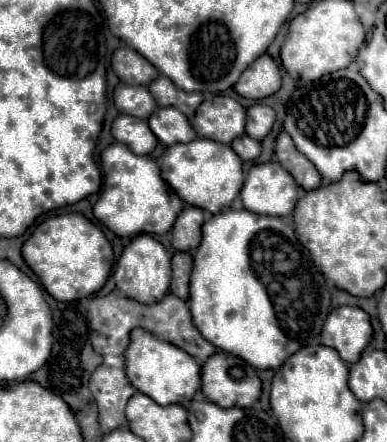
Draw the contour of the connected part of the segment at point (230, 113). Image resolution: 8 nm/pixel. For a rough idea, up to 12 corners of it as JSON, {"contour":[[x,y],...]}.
{"contour":[[229,96],[197,108],[201,138],[231,144],[245,132],[245,108]]}

